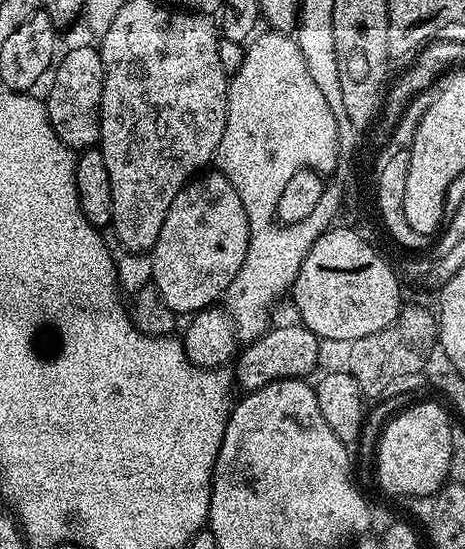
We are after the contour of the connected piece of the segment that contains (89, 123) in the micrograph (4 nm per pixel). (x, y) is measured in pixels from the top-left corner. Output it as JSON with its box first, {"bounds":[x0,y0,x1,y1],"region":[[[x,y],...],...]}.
{"bounds":[46,44,104,151],"region":[[[95,44],[76,45],[63,57],[64,54],[51,74],[52,86],[48,89],[48,97],[46,96],[48,118],[62,143],[66,143],[73,151],[83,151],[95,146],[100,140],[104,64]]]}

